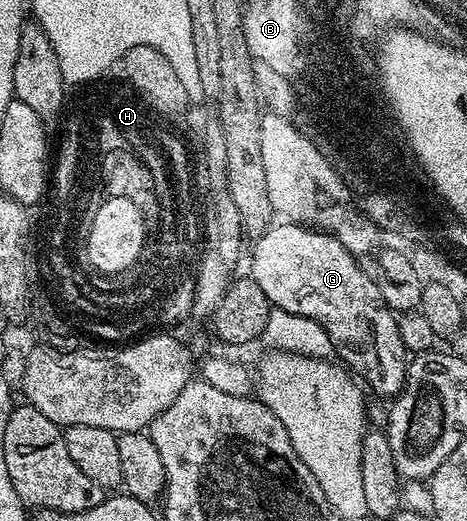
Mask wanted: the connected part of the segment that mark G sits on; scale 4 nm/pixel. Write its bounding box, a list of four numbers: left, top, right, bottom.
[249,222,409,398]

